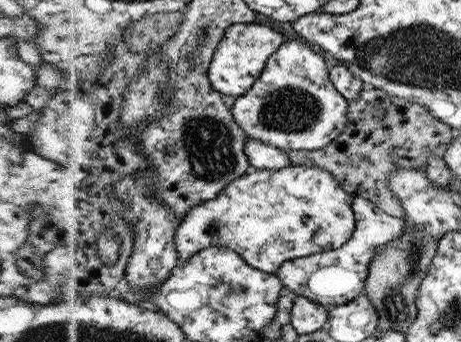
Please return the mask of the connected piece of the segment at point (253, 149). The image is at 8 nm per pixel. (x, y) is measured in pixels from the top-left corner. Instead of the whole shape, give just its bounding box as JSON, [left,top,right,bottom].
[247,138,294,170]

